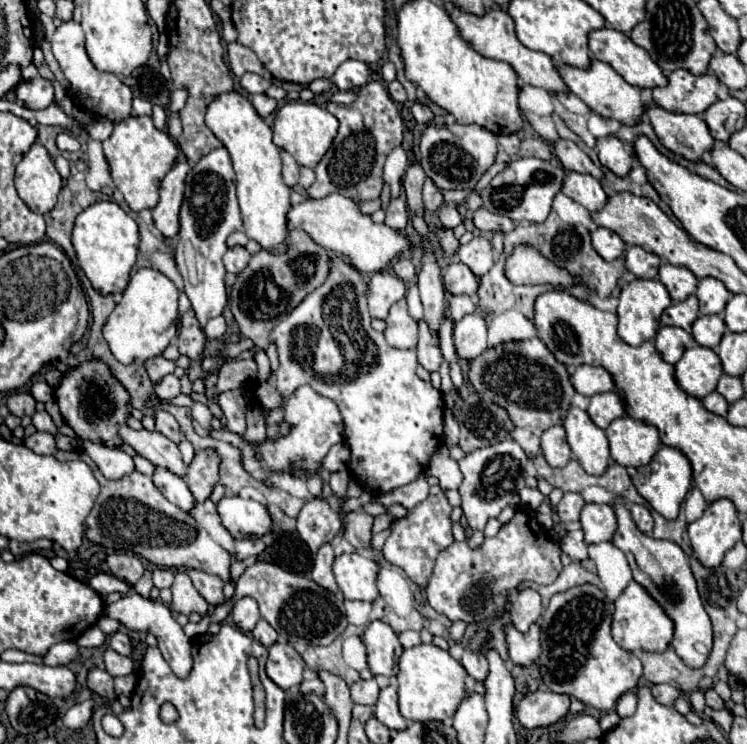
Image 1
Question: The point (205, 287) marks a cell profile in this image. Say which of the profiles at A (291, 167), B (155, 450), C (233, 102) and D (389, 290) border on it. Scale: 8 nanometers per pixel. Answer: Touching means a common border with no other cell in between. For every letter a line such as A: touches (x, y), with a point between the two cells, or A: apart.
A: apart
B: apart
C: touches (235, 186)
D: apart

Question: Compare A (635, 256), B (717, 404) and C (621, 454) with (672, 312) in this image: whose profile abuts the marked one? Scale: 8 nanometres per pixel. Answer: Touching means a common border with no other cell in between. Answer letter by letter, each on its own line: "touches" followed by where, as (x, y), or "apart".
A: apart
B: apart
C: apart

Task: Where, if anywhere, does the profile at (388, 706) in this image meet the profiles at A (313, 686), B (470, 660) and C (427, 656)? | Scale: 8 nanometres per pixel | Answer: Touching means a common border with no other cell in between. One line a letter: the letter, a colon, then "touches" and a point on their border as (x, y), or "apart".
A: apart
B: apart
C: touches (398, 706)

